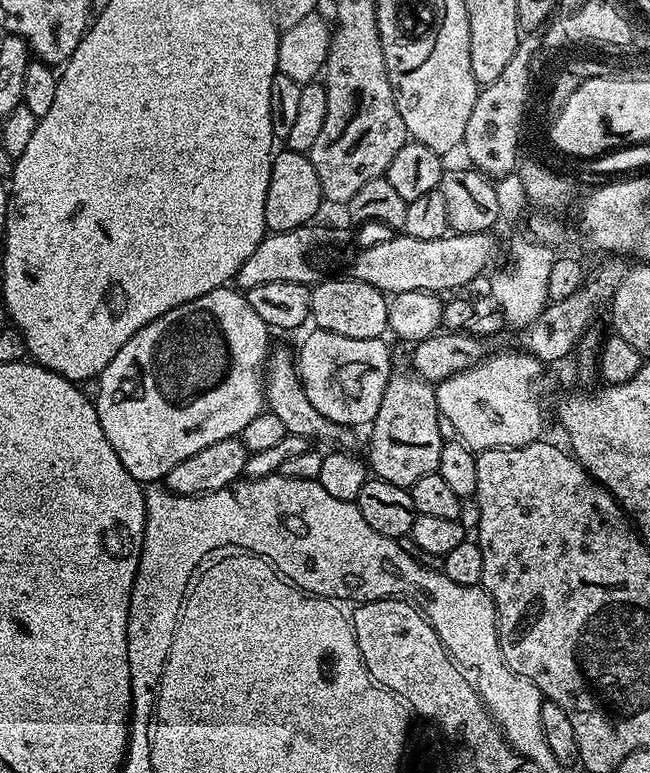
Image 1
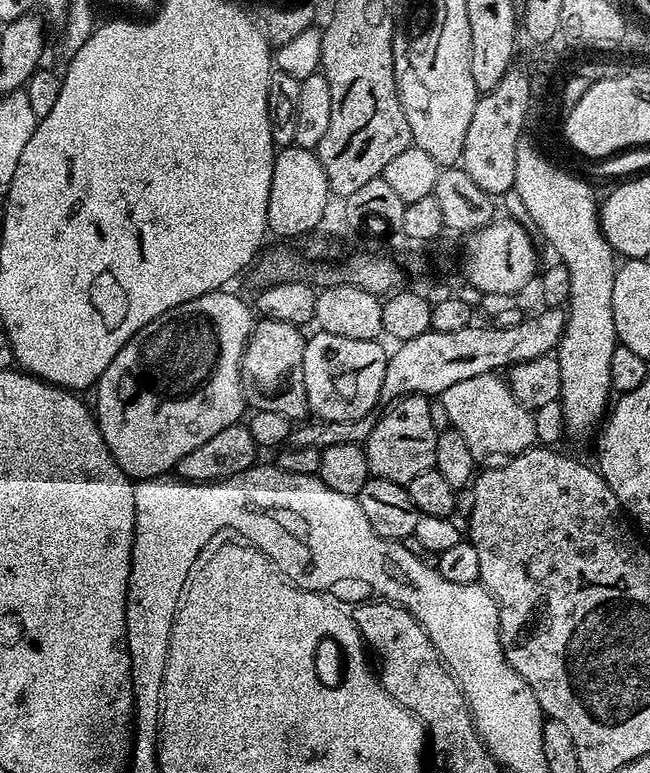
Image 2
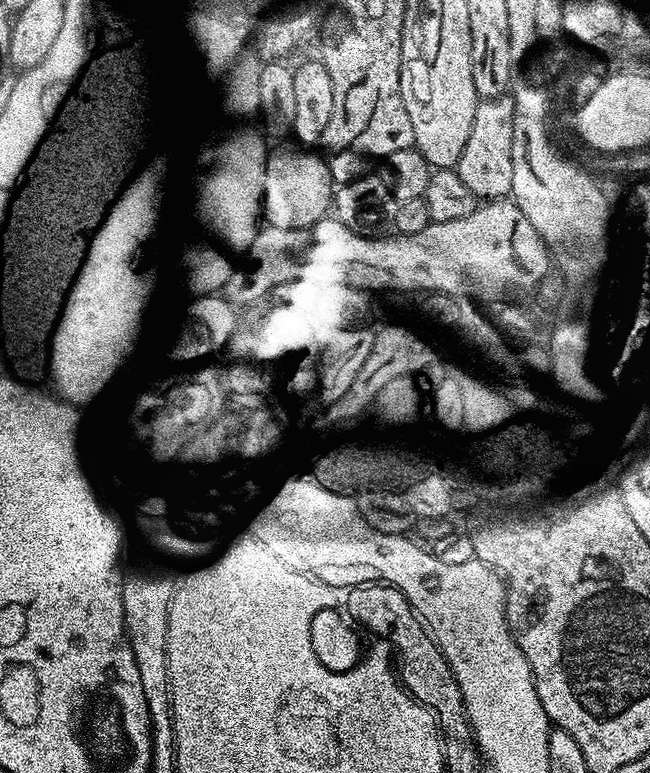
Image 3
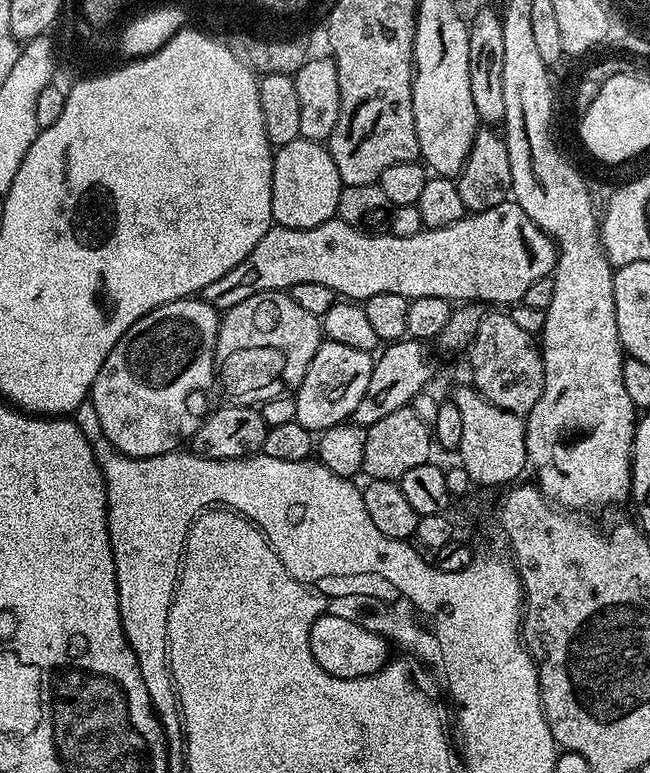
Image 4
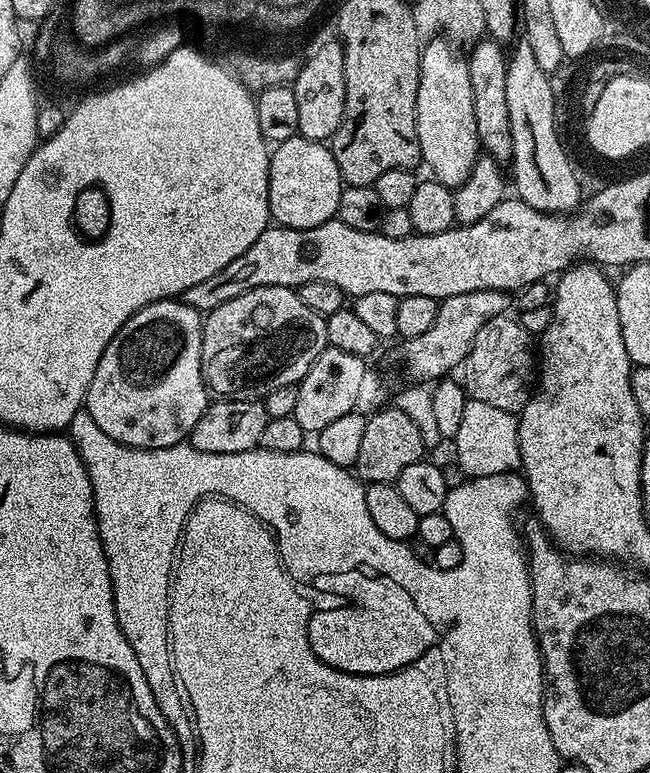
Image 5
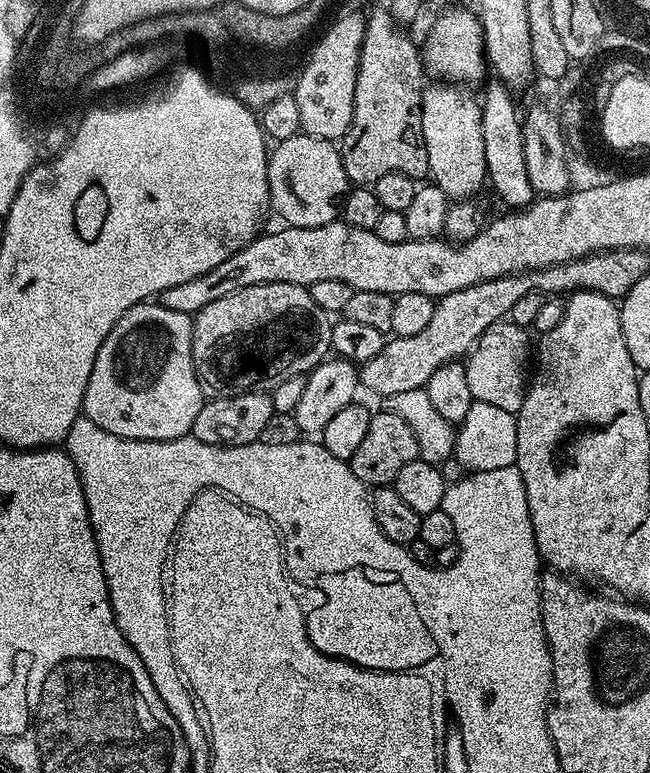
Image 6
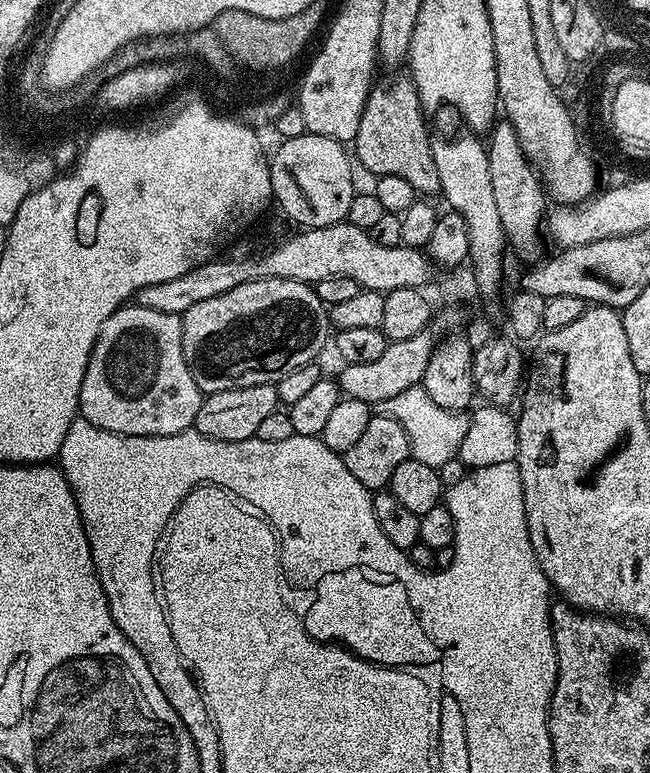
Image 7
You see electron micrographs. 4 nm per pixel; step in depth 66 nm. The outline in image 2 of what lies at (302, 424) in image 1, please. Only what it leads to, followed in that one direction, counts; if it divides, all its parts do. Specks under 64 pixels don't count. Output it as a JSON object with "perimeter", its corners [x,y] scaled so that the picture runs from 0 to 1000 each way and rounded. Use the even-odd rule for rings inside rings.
{"perimeter":[[[402,413],[388,426],[388,435],[375,449],[369,486],[375,494],[380,521],[394,530],[428,530],[451,546],[475,537],[474,516],[468,508],[469,431],[454,419],[432,414]]]}

